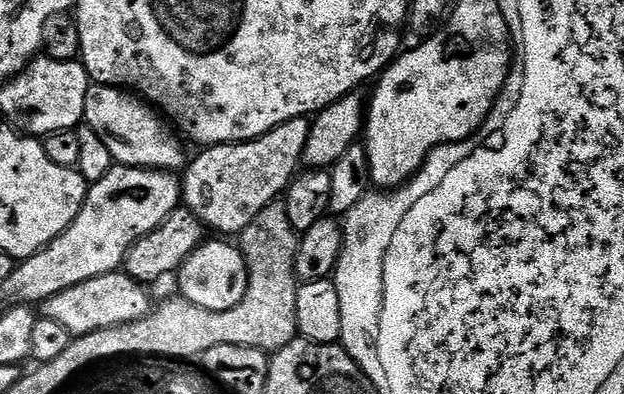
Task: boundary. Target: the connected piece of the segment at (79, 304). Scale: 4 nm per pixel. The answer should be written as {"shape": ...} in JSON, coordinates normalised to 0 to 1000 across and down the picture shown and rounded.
{"shape":[[[199,690],[167,695],[157,706],[133,711],[133,721],[120,721],[120,731],[107,731],[82,751],[75,764],[64,769],[63,797],[64,805],[101,822],[101,832],[107,832],[112,853],[159,843],[234,807],[242,784],[242,764],[239,766],[239,746],[232,736],[237,734],[208,695]]]}

